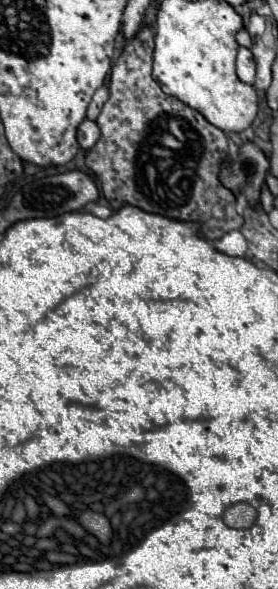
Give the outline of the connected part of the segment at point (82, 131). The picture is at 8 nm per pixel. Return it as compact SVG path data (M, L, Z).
M84 119L78 127L78 143L82 149L90 149L96 145L96 141L100 139L100 127L96 121Z

